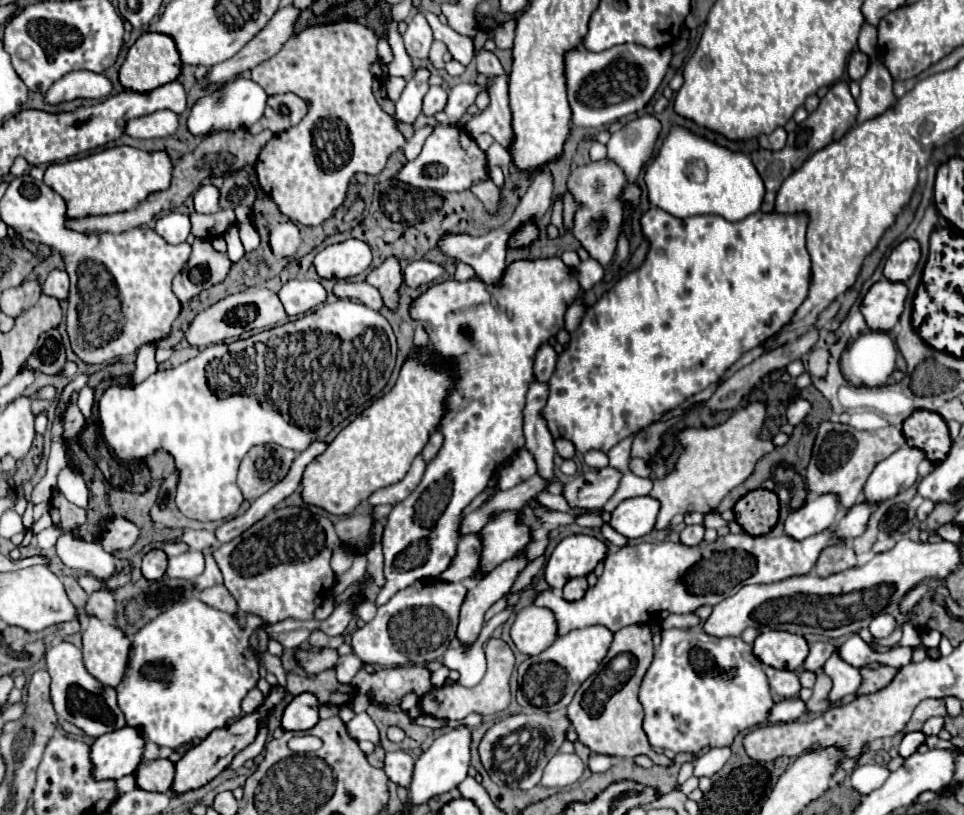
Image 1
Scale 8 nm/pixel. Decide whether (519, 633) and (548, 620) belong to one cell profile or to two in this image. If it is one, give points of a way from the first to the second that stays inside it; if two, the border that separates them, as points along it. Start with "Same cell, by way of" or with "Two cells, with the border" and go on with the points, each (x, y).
Same cell, by way of (533, 629)

